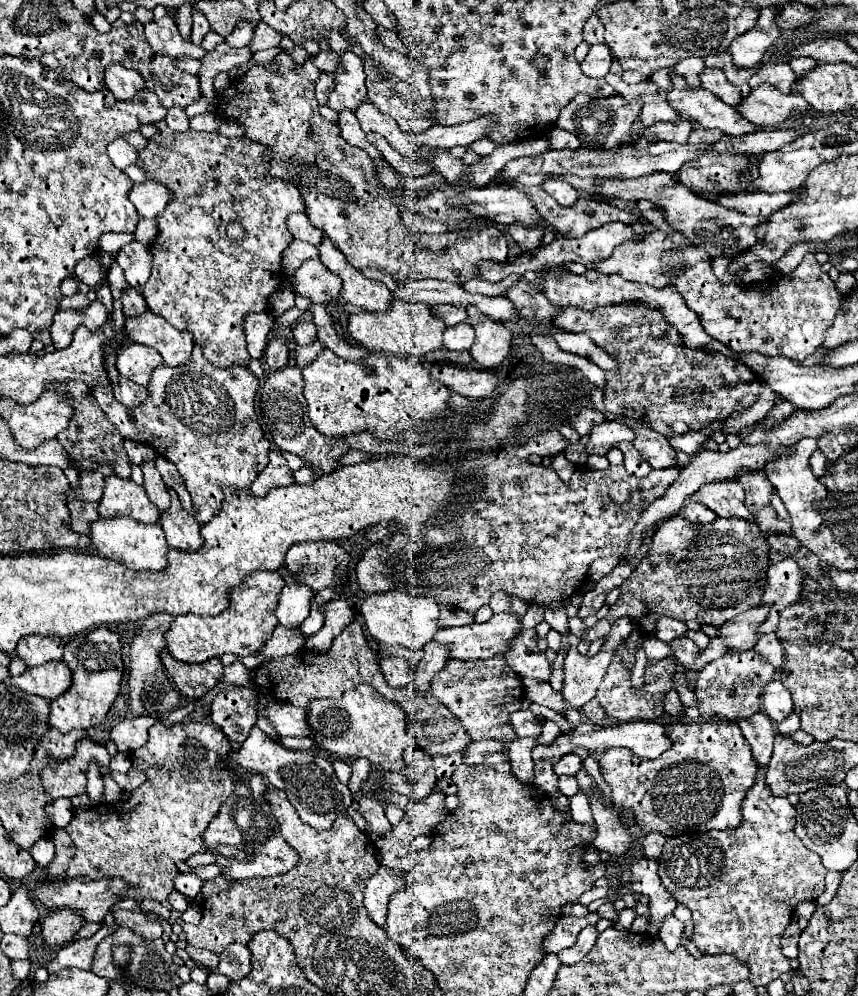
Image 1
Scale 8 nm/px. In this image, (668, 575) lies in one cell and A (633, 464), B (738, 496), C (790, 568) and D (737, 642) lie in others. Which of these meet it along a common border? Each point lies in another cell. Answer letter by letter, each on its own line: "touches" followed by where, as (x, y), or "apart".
A: apart
B: touches (735, 517)
C: touches (764, 584)
D: touches (738, 614)

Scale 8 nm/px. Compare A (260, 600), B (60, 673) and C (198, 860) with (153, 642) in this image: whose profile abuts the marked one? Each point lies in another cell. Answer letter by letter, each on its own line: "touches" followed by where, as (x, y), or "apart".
A: touches (167, 631)
B: apart
C: apart

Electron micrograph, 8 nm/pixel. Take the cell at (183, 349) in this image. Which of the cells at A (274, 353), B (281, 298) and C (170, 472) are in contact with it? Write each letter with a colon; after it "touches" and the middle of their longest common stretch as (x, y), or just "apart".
A: apart
B: apart
C: apart

